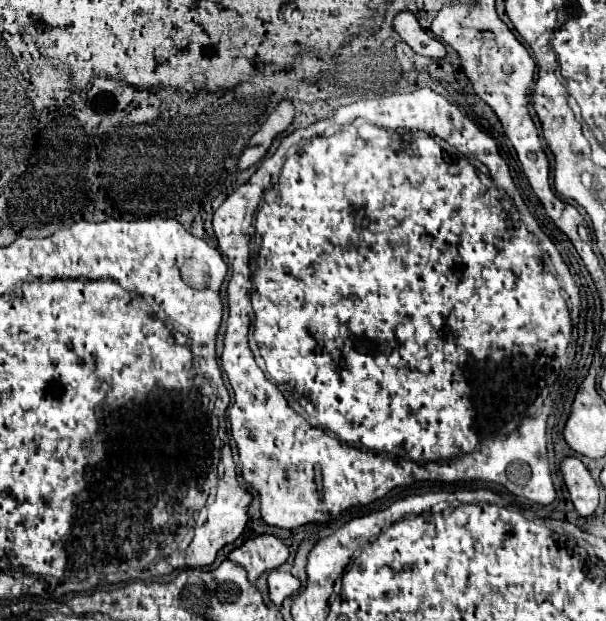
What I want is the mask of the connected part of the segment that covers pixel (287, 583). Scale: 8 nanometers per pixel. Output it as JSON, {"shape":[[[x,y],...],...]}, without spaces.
{"shape":[[[283,571],[269,573],[269,599],[275,605],[281,605],[283,599],[299,593],[299,589],[301,589],[301,583],[291,573],[283,573]]]}

